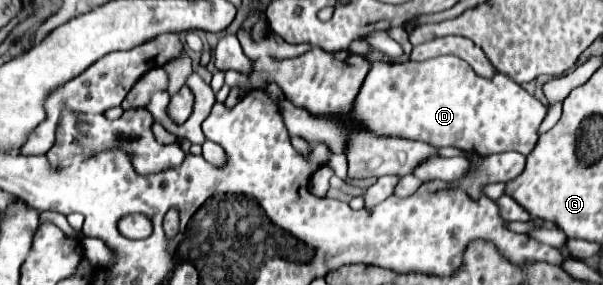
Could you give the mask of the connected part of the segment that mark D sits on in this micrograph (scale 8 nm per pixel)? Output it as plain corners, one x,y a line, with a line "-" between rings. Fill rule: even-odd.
445,55
429,59
423,63
403,61
403,63
373,63
349,113
339,115
313,115
307,109
297,109
289,101
281,101
281,115
289,135
299,135
309,143
327,141
333,153
345,153
349,145
351,131
367,131
375,137
407,137
413,141
423,141
433,147
457,147
475,155
493,155
503,151
519,151
529,155
537,143
537,129
547,115
547,107
541,105
531,93
527,93
519,83
515,83
505,73
495,73
493,77
479,77
463,59

